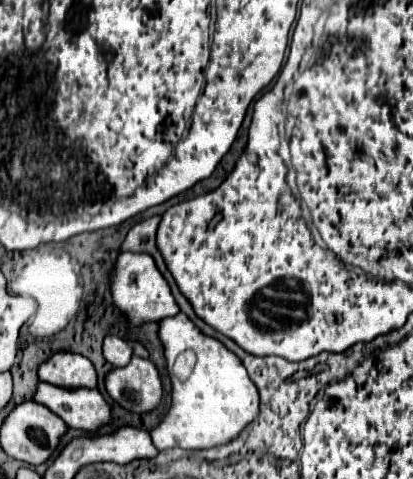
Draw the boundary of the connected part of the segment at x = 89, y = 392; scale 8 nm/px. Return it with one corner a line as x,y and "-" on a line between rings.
37,383
37,391
35,391
33,399
37,403
49,407
55,415
59,415
73,429
95,431
97,427
109,423
109,419
111,419
111,409
97,389
55,389
55,385

